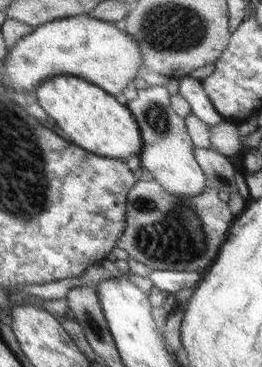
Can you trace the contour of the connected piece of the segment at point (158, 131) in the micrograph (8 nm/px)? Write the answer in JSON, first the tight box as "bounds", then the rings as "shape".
{"bounds":[124,86,205,199],"shape":[[[148,86],[145,90],[136,90],[136,98],[124,102],[126,108],[134,112],[138,128],[142,128],[142,152],[138,154],[142,170],[150,172],[154,182],[160,184],[166,193],[182,199],[192,198],[204,191],[205,175],[194,160],[193,141],[186,132],[186,122],[173,111],[169,97],[165,87]]]}

